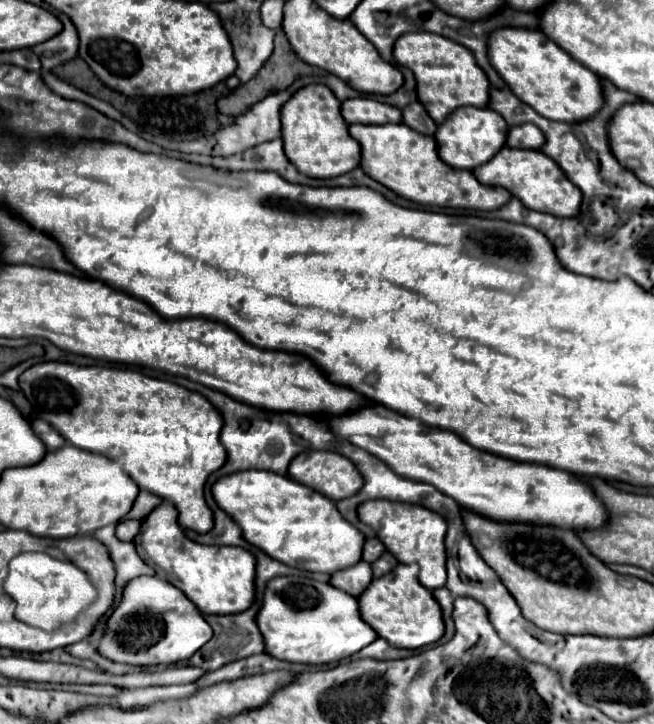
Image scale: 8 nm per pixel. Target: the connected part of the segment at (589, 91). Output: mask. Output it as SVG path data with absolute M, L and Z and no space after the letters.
M499 28L489 36L489 60L517 98L535 108L541 116L555 122L585 122L605 104L601 80L581 62L571 58L561 46L541 30Z

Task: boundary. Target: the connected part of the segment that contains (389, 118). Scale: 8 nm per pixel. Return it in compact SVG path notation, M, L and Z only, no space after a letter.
M371 98L345 100L341 104L341 114L347 124L389 124L403 120L399 108Z

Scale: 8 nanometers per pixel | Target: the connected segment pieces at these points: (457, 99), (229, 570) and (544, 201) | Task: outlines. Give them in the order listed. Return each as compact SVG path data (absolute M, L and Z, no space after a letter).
M415 32L403 34L395 42L393 56L401 66L413 70L417 78L417 94L429 116L441 124L447 120L449 112L455 112L461 106L487 106L489 104L489 78L477 66L475 56L463 44L457 44L449 38L431 34L431 32Z
M165 500L143 520L137 544L145 550L149 564L153 564L165 580L177 586L201 612L243 612L253 604L253 554L239 546L205 546L189 540L177 522L177 508L171 502Z
M505 146L501 148L501 152L497 152L497 156L493 156L493 160L477 166L473 174L477 176L477 180L481 180L481 184L505 186L515 198L519 198L531 210L563 218L579 214L583 200L581 190L571 180L567 180L565 172L541 150L519 150Z

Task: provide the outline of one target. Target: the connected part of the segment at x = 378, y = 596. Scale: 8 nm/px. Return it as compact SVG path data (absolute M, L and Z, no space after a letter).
M399 564L393 572L375 578L359 596L363 620L375 628L395 648L421 648L437 642L445 634L441 606L433 600L433 592L419 582L419 568L415 564Z

